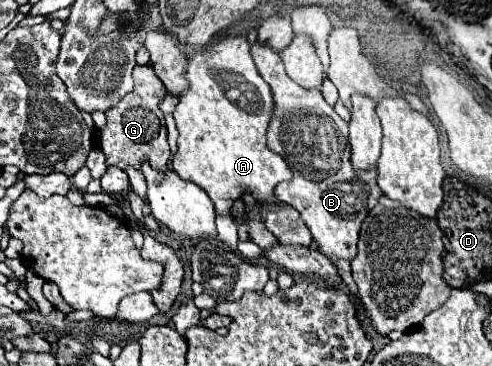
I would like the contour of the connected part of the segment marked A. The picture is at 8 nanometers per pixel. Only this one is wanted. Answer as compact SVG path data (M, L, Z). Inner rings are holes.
M224 35L216 39L216 43L210 43L198 51L194 51L188 57L186 67L186 81L188 89L180 93L178 105L174 111L176 127L178 127L178 151L172 157L172 169L186 181L192 181L200 185L208 197L212 199L218 213L230 213L232 217L242 217L244 223L238 225L238 237L242 241L248 241L248 215L256 209L264 215L278 205L276 197L272 195L272 189L286 179L292 179L292 171L288 169L286 161L270 151L266 147L266 129L272 115L272 95L268 83L260 77L256 71L256 65L252 63L250 45L246 41L246 35Z

